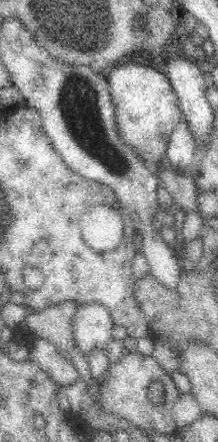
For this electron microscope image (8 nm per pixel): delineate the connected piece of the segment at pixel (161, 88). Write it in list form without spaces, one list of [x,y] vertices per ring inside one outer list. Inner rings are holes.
[[[118,64],[105,74],[112,102],[116,109],[116,125],[126,141],[152,172],[154,163],[164,160],[171,134],[184,119],[180,101],[166,73],[144,64]]]

